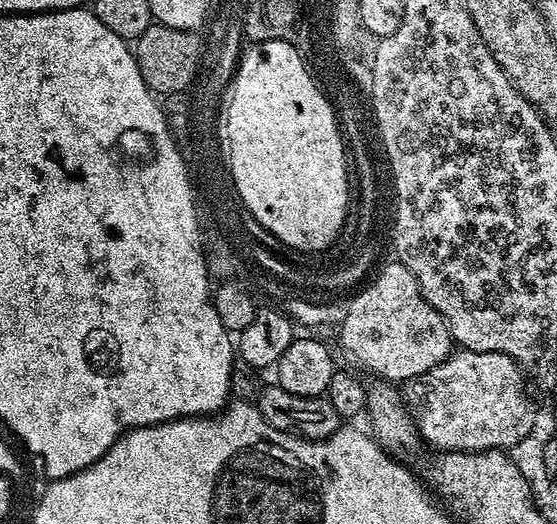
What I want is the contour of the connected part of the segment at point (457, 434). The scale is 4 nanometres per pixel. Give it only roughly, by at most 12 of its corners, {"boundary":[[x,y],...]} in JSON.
{"boundary":[[457,350],[411,380],[427,446],[513,449],[536,411],[520,364]]}

